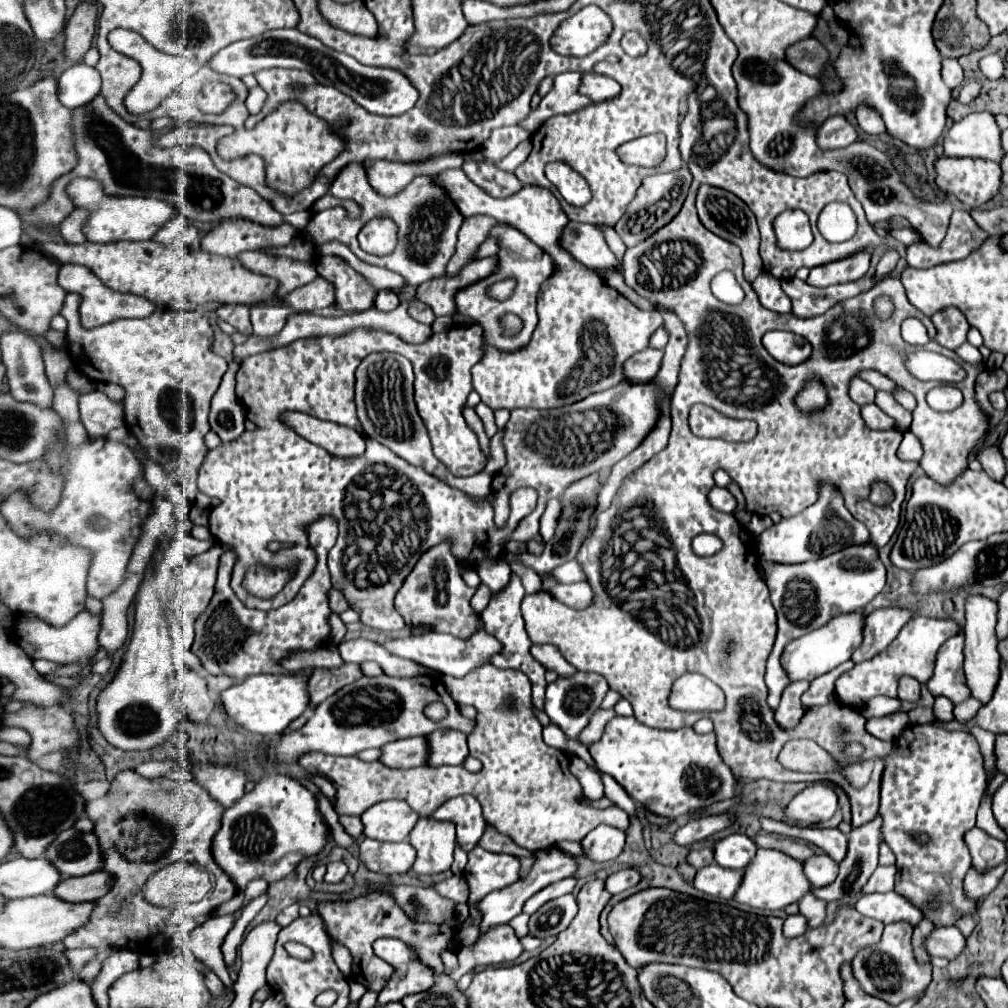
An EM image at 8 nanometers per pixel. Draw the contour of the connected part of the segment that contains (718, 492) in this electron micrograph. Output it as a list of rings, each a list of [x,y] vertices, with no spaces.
[[[715,486],[715,488],[709,492],[709,502],[711,502],[711,506],[713,506],[715,510],[719,510],[719,512],[733,512],[735,506],[737,506],[733,494],[731,494],[727,488],[719,488],[719,486]]]

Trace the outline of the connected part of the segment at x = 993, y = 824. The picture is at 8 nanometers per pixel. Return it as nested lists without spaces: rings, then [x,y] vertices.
[[[985,794],[985,796],[983,796],[981,806],[979,806],[979,812],[977,812],[977,826],[979,826],[981,830],[989,832],[991,836],[999,838],[1001,842],[1005,842],[1007,836],[1005,836],[1003,828],[997,824],[997,820],[993,818],[993,812],[991,812],[991,800],[993,800],[991,794]]]

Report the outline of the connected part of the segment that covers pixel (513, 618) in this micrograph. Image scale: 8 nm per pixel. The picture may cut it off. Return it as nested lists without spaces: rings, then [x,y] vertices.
[[[513,576],[509,588],[505,588],[505,592],[499,592],[497,596],[491,598],[489,606],[481,612],[481,620],[483,620],[483,628],[503,644],[503,652],[493,656],[491,664],[497,666],[497,668],[515,668],[515,670],[521,670],[523,674],[527,674],[527,678],[533,684],[533,706],[537,710],[543,710],[545,686],[547,686],[547,682],[545,682],[545,668],[529,652],[531,640],[529,640],[527,632],[525,632],[525,624],[523,624],[523,618],[521,618],[521,612],[519,612],[519,604],[521,604],[523,596],[525,596],[523,584],[521,584],[521,580],[517,576]]]

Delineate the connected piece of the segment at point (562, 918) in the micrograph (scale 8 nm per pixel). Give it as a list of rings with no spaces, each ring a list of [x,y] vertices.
[[[573,894],[549,900],[547,904],[541,906],[539,912],[535,912],[529,920],[529,934],[537,936],[537,938],[549,938],[549,936],[557,936],[559,932],[563,932],[571,920],[577,914],[577,902],[573,898]]]

